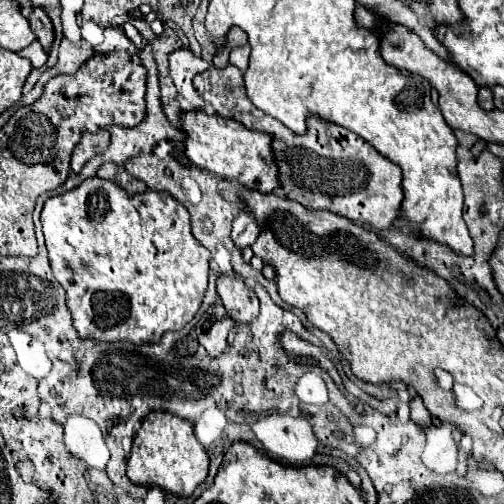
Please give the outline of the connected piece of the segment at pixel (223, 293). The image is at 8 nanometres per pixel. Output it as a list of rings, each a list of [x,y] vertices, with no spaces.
[[[221,274],[217,280],[217,292],[223,300],[225,310],[237,324],[247,324],[257,318],[259,312],[259,300],[255,292],[251,292],[239,276],[225,276]]]

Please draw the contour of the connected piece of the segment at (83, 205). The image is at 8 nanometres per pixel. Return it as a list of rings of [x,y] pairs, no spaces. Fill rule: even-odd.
[[[89,178],[85,180],[79,188],[67,192],[67,194],[59,194],[49,198],[43,204],[41,210],[41,224],[43,224],[43,234],[45,234],[45,244],[49,250],[49,262],[51,262],[51,272],[55,276],[55,280],[65,288],[67,294],[67,308],[73,316],[73,326],[79,334],[81,340],[97,340],[97,342],[131,342],[131,344],[149,344],[149,342],[159,342],[161,336],[165,332],[175,332],[181,330],[187,322],[193,320],[193,316],[197,314],[197,310],[201,308],[203,296],[207,292],[207,278],[209,278],[209,250],[205,246],[201,246],[195,236],[191,234],[191,226],[189,226],[189,212],[173,198],[167,196],[165,192],[155,192],[155,190],[147,190],[143,194],[137,194],[135,198],[125,196],[125,190],[121,190],[119,186],[115,186],[109,180],[101,180],[101,178]]]

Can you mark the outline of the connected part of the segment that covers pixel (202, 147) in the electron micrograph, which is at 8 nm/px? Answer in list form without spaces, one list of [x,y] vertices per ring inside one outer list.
[[[191,110],[181,114],[181,128],[187,134],[185,156],[199,168],[207,168],[219,178],[235,180],[249,190],[273,192],[277,182],[277,166],[271,156],[271,136],[257,130],[247,130],[231,118],[207,114],[205,110]]]

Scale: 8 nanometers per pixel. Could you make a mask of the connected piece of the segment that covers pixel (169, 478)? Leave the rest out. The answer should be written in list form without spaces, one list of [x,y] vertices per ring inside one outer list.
[[[161,410],[149,414],[143,420],[127,458],[127,476],[133,484],[147,488],[159,486],[165,494],[173,494],[177,498],[189,498],[195,488],[207,478],[207,468],[209,456],[197,442],[193,426],[183,418]]]

